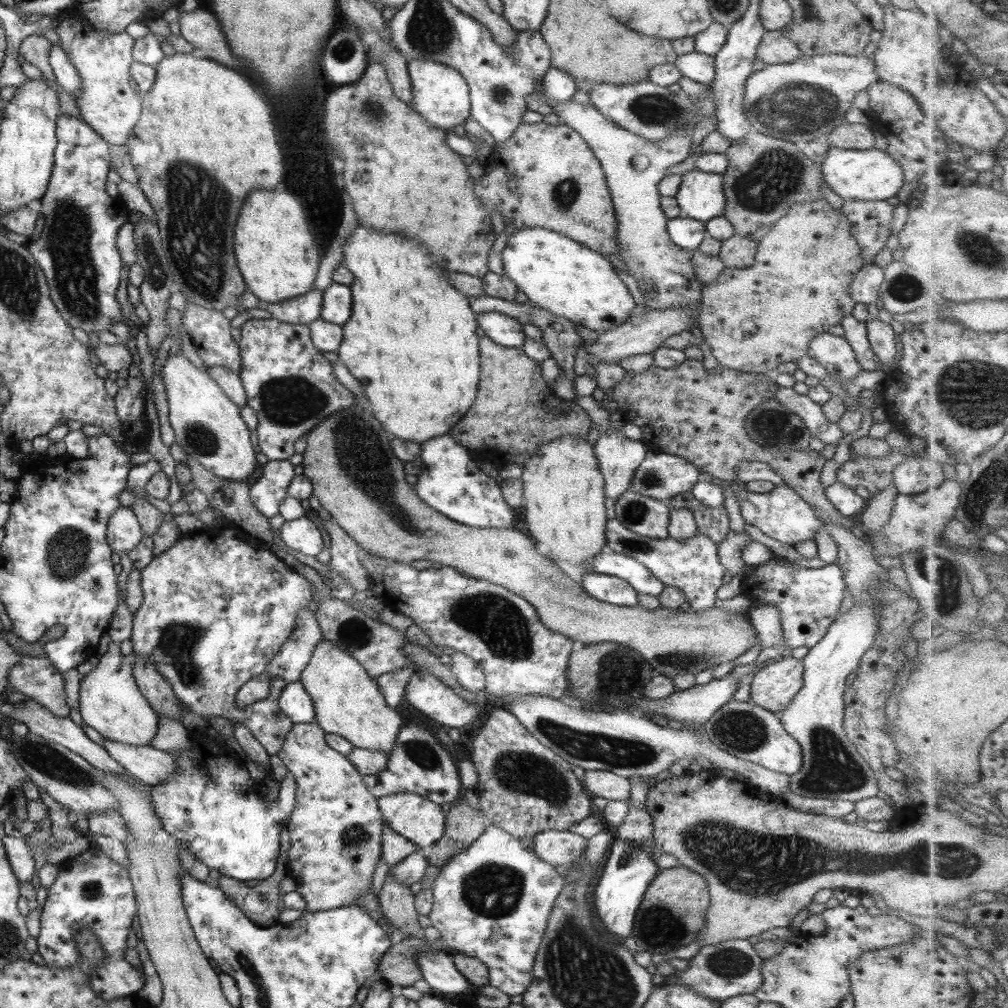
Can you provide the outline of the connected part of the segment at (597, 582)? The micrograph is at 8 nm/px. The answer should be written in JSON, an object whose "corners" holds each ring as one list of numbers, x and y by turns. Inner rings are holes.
{"corners":[[593,571,581,576,582,588,589,596,601,602,621,607,637,605,637,593,627,581]]}

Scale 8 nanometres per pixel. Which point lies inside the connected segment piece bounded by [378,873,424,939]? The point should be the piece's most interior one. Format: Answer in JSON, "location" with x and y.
{"location":[396,903]}

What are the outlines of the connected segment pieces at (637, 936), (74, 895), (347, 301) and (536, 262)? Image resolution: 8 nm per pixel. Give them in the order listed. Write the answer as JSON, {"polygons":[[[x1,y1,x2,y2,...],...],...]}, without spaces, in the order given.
{"polygons":[[[681,865,661,869,647,886,635,912,631,936,637,946,636,951,665,955,693,943,697,933,704,930,704,915,709,904,708,887,701,876]],[[96,845,59,865,57,877,45,891,45,904,40,908,37,954,46,965,58,969,75,967,79,961,78,951,72,933,74,927,87,927,97,938,104,953,103,964,95,966,87,974,87,985,97,997,112,1001,135,997,143,988,143,973,124,959,129,927,136,914,136,903,132,885,125,868,105,855]],[[331,283,321,292,319,318,325,322,342,326,351,314,351,291,348,286]],[[521,228,507,238,500,259,504,276,527,297,528,304,599,332,619,326,635,303,609,260,579,242,545,228]]]}

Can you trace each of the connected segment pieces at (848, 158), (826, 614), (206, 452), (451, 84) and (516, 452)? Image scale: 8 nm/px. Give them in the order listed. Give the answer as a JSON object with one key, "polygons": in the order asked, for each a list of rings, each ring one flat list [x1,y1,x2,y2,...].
{"polygons":[[[829,146,819,168,822,181,843,201,899,202,906,188,901,166,886,151,877,150,875,147,867,150,843,150]],[[775,556,753,566,749,572,741,574,740,594,746,597,751,603,765,603,773,605,775,616,779,619,781,625,782,640,785,641,787,648,799,648,805,646,810,649,826,633,827,627,833,622,839,610,839,604,845,592,845,583,843,583,843,569,835,562,824,565,819,568,795,568,794,562,789,562,785,558]],[[168,354,164,364,161,366,161,378,163,380,164,392,167,395,167,409,169,409,169,425,173,429,174,442,181,446,187,456,191,456,204,470,223,480,235,480,245,482,249,480,255,470,256,460,247,426,243,423,240,410,232,404,213,378,209,378,206,368,195,367,182,354]],[[411,60,407,62,407,74,410,78,411,94,413,94,413,110,431,126,451,132,457,124,461,124,470,116,469,88,465,78,437,62]],[[478,337,479,380,477,396,467,414,455,424,448,433,457,444,473,450,476,460,484,459,503,466,507,463,523,465,535,450,560,437,587,439,590,428,590,416,572,401,563,402,553,395,552,388,541,379,540,363,530,359,521,348,507,348,491,342,489,338]]]}

